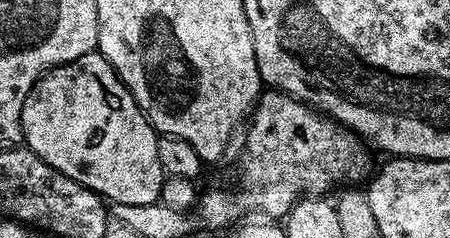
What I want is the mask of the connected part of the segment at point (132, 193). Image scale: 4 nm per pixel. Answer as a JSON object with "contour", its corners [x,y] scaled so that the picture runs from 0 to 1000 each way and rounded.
{"contour":[[[207,218],[162,261],[149,261],[142,277],[122,277],[104,311],[96,311],[80,345],[78,370],[58,403],[44,492],[44,542],[60,626],[76,634],[96,681],[111,689],[129,723],[156,739],[156,756],[207,798],[211,815],[222,819],[224,836],[262,866],[322,866],[336,849],[358,845],[356,798],[362,786],[369,735],[351,672],[351,605],[347,601],[351,567],[331,521],[329,492],[320,483],[311,441],[298,420],[293,391],[276,366],[271,336],[249,298],[249,277],[220,218]]]}

